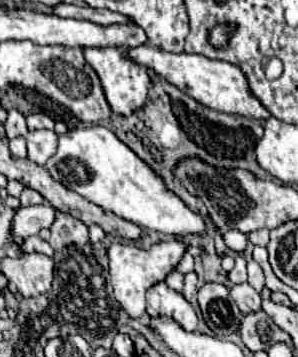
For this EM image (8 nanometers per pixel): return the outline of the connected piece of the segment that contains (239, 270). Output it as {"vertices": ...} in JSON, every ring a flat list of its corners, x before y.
{"vertices":[[242,254,236,256,236,266,234,266,234,270,228,274,228,278,230,278,232,284,242,284,242,282,246,280,246,260,244,260]]}

